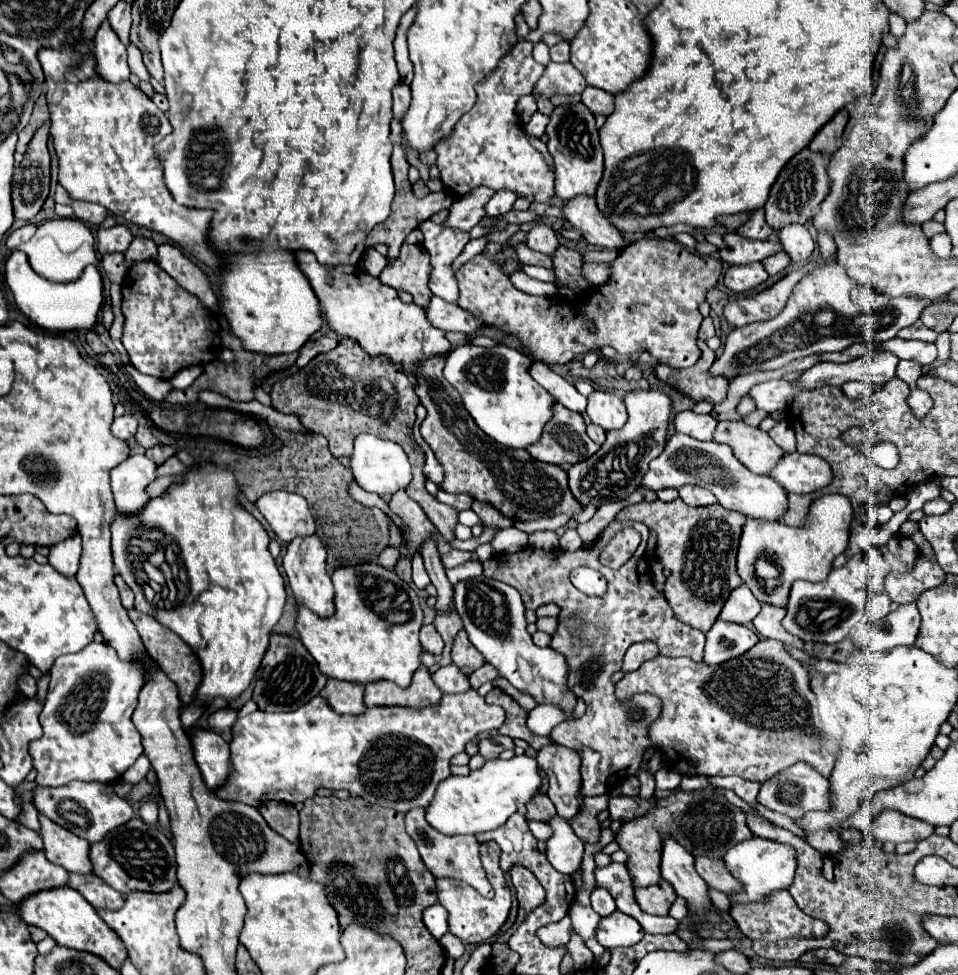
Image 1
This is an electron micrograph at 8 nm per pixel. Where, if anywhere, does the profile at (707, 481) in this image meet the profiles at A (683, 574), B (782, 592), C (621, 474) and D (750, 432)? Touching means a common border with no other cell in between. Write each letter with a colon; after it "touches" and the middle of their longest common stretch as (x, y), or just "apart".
A: touches (731, 509)
B: touches (762, 518)
C: touches (652, 460)
D: touches (739, 459)

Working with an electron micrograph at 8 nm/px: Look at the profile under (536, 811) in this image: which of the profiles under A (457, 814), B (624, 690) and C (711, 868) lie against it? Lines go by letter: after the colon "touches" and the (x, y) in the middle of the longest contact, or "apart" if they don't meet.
A: touches (530, 802)
B: apart
C: apart

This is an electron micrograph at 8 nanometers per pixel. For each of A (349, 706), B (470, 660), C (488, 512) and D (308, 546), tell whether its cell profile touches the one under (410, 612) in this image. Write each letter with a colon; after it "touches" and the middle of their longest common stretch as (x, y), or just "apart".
A: touches (346, 680)
B: apart
C: apart
D: touches (332, 601)

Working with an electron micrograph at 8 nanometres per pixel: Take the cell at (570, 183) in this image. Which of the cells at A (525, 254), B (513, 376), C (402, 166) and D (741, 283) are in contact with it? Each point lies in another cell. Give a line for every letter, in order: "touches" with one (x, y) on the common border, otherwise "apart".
A: apart
B: apart
C: apart
D: apart

